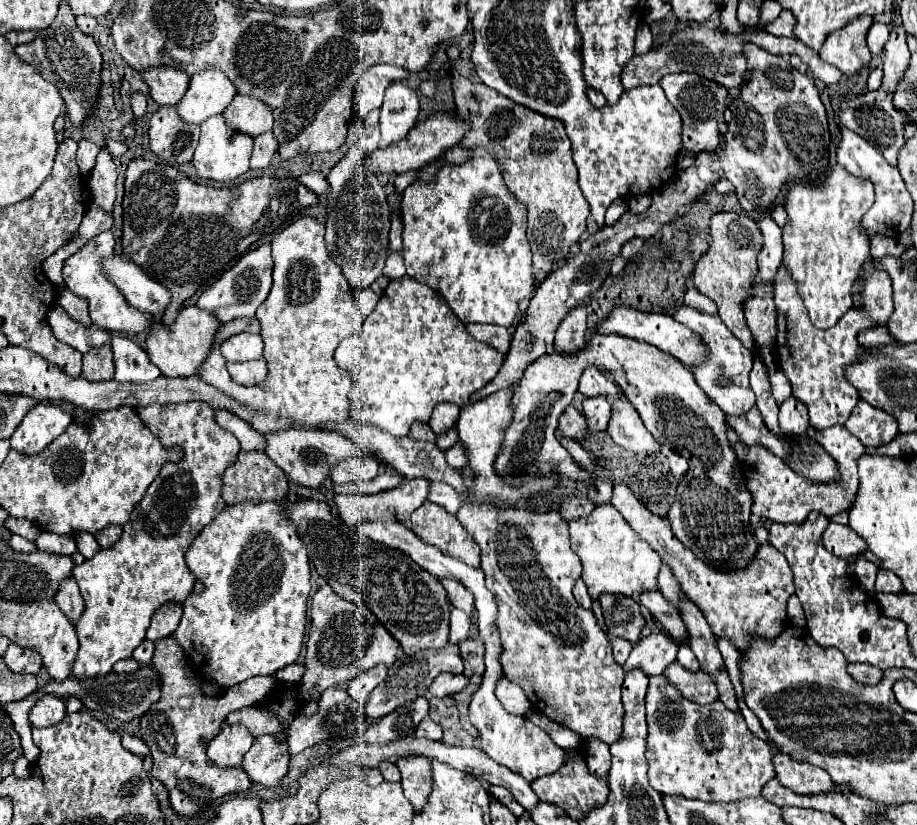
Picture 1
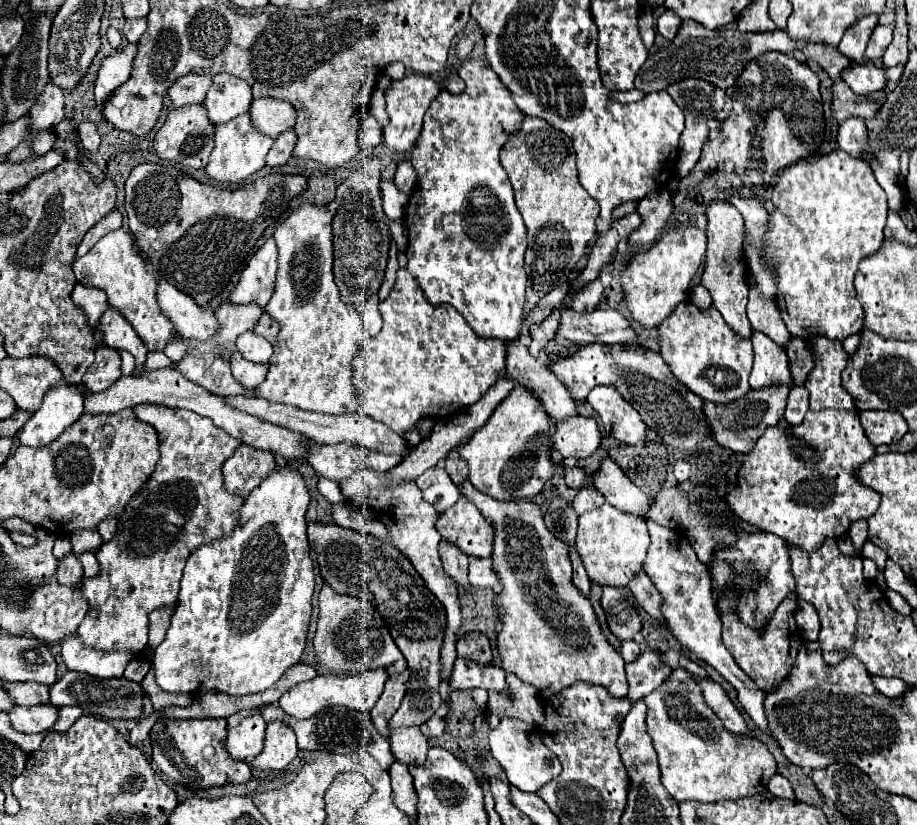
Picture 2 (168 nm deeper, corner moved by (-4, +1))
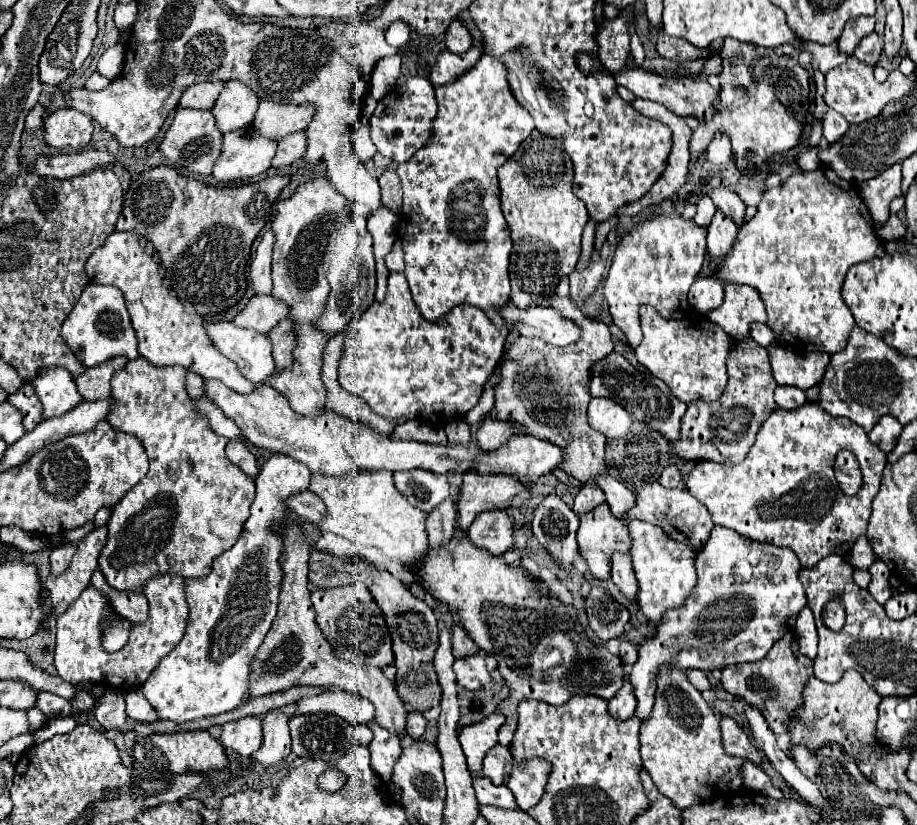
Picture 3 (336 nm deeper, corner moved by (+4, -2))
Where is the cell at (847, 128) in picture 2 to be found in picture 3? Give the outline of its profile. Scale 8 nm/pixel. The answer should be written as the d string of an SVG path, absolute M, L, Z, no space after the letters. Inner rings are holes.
M828 110L828 112L824 114L822 124L824 124L824 138L826 138L828 142L836 142L838 138L842 138L842 136L846 134L848 126L850 126L850 124L844 122L844 118L840 118L840 114L836 114L834 110Z

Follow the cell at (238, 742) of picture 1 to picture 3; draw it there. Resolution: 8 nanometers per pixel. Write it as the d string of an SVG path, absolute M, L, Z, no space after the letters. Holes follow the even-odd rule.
M246 716L246 718L240 718L240 720L224 724L220 742L222 742L222 746L232 748L240 756L252 756L262 746L262 722L260 722L260 718L258 716Z

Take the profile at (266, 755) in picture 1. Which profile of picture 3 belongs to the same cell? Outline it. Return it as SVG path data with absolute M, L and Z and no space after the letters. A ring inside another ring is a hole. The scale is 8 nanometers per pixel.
M280 710L268 712L262 720L264 742L260 750L254 754L254 760L272 766L288 758L290 754L290 732L288 732L288 716Z

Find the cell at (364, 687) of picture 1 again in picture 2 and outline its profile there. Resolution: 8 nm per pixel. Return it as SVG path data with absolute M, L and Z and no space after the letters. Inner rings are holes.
M374 669L374 671L366 671L366 673L360 673L356 677L338 677L338 675L318 675L314 677L312 681L306 681L306 683L300 683L296 687L292 687L288 693L284 693L280 697L280 707L296 717L296 719L308 719L312 717L314 713L326 709L326 707L334 707L334 705L344 705L344 707L350 707L350 709L356 709L356 711L364 711L364 713L370 713L372 707L376 705L378 697L382 695L384 691L384 683L388 679L388 673L386 669Z

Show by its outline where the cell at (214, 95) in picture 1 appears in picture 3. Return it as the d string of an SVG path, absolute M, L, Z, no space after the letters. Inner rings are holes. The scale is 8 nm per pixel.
M230 80L224 84L212 114L216 118L216 126L222 134L238 128L246 128L254 120L254 112L258 108L256 94L242 82Z

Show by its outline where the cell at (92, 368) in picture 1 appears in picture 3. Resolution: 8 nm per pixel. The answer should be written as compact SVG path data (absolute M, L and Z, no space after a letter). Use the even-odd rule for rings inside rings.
M110 358L108 362L102 362L100 366L92 366L92 370L86 370L82 376L76 378L78 392L84 400L94 402L110 396L110 378L116 370L124 368L128 360L126 358Z

